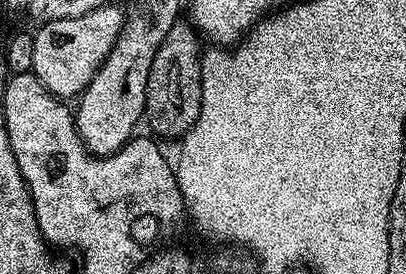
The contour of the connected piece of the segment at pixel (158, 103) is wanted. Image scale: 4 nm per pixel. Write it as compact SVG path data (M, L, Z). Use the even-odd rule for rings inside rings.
M189 22L173 24L171 30L167 30L167 38L163 38L163 46L155 50L155 62L151 62L151 74L147 74L144 119L147 124L149 120L158 137L184 138L195 126L201 109L202 55L202 37Z

